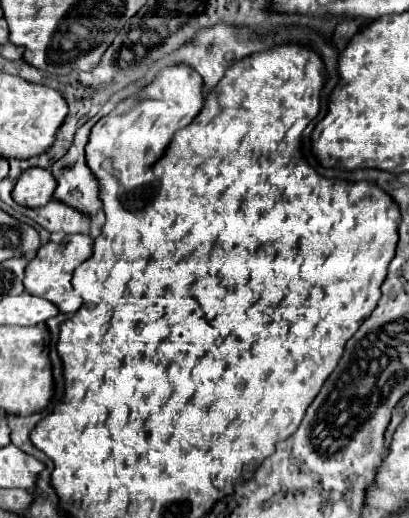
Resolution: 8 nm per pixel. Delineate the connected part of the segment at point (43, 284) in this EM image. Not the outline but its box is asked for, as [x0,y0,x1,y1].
[25,235,93,313]

